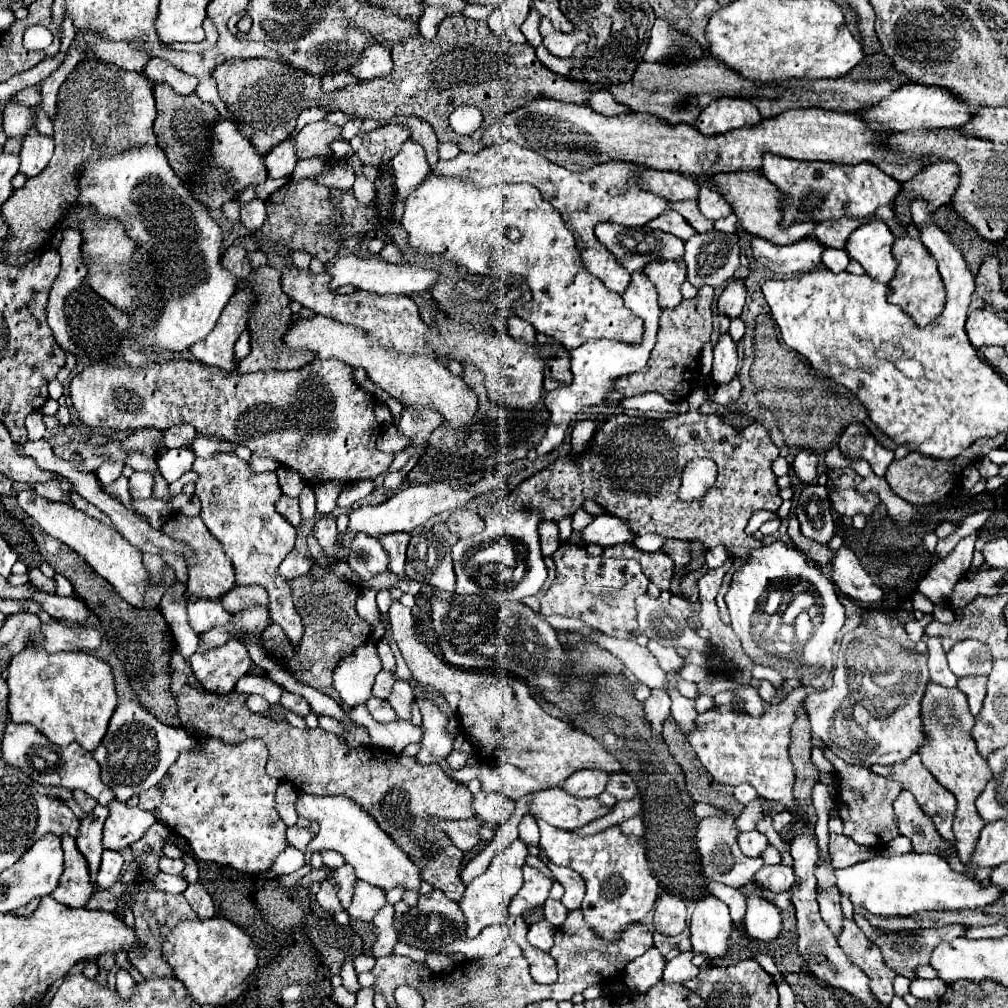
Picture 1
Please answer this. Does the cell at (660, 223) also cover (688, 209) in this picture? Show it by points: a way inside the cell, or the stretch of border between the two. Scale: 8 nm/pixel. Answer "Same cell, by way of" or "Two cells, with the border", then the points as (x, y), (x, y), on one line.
Two cells, with the border (670, 210), (675, 210), (675, 212), (679, 212), (679, 214), (681, 214), (681, 216), (683, 216), (683, 218), (687, 220), (687, 222), (698, 233)

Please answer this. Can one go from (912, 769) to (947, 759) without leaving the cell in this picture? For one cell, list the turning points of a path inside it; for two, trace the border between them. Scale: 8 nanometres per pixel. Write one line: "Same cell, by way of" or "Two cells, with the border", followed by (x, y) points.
Two cells, with the border (918, 753), (921, 762), (933, 774), (935, 780), (938, 780), (939, 784), (947, 788), (956, 798), (956, 812), (952, 823), (955, 840)

